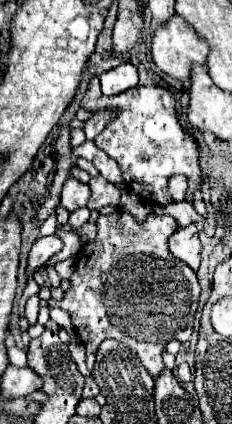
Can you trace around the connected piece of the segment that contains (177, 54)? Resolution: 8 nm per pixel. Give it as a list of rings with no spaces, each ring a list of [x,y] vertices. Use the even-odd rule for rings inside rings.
[[[172,16],[164,26],[160,26],[156,32],[154,32],[154,38],[152,38],[152,60],[154,64],[168,76],[172,76],[174,80],[180,80],[180,82],[190,82],[190,68],[196,64],[206,64],[208,60],[208,52],[210,46],[206,44],[206,40],[202,36],[198,36],[194,32],[194,28],[190,28],[190,24],[186,24],[180,16]]]

